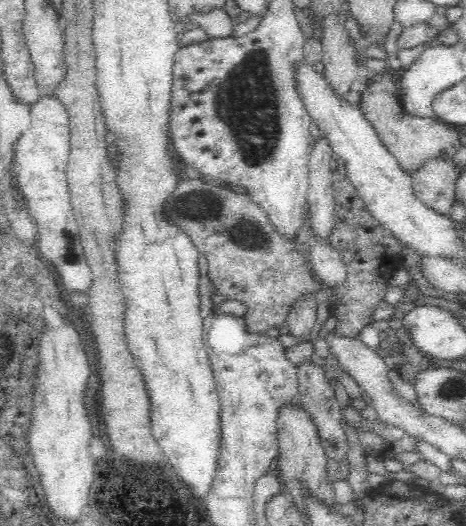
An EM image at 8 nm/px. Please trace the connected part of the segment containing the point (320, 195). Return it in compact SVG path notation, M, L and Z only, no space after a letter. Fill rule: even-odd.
M321 135L312 143L309 152L309 177L306 202L308 203L310 229L317 236L329 240L334 220L333 146L328 135Z

